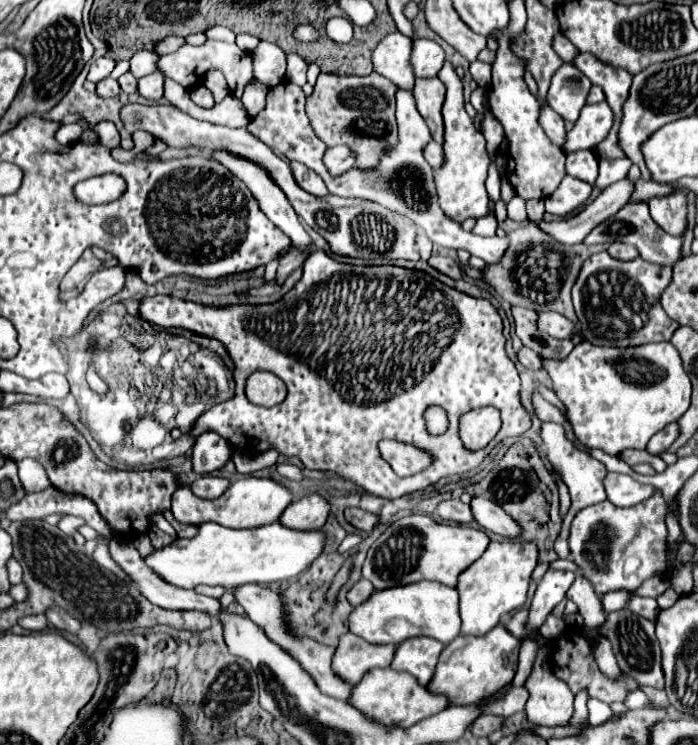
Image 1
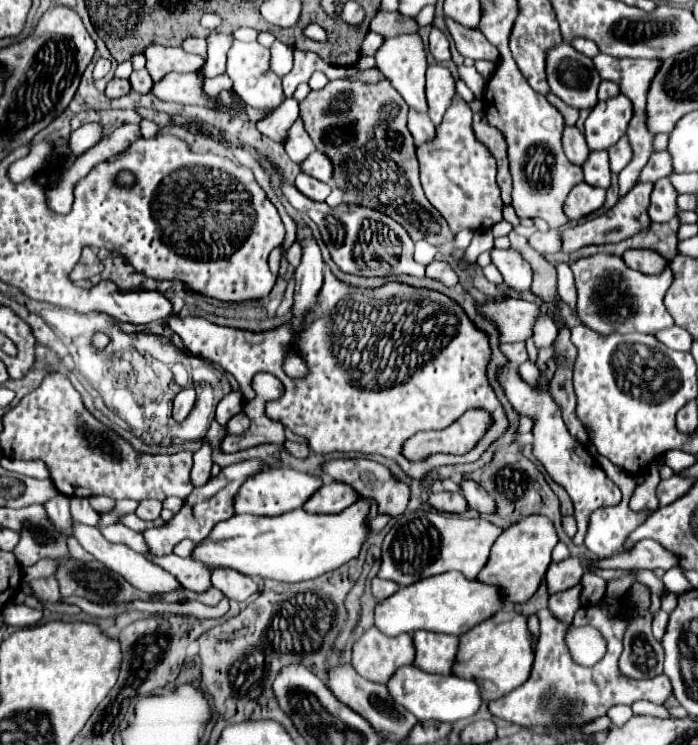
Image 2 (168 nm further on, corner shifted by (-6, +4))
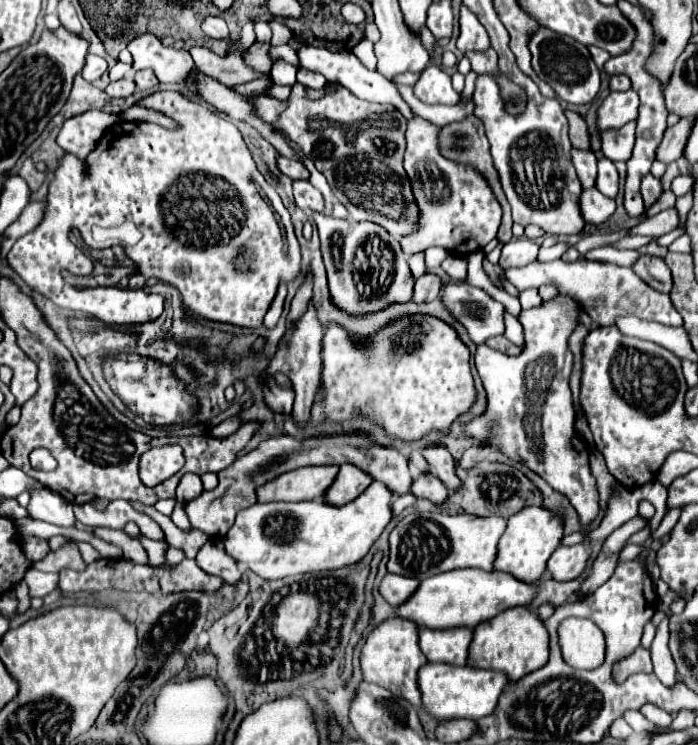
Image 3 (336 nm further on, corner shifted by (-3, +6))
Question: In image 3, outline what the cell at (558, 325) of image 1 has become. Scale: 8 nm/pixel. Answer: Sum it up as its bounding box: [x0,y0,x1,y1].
[442,282,506,344]

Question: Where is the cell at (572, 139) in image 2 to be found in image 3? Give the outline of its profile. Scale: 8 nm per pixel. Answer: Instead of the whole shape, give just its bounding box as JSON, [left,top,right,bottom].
[572,148,596,188]

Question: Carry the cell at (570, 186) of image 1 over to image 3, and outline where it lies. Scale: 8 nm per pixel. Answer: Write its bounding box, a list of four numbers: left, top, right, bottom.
[580,188,616,224]

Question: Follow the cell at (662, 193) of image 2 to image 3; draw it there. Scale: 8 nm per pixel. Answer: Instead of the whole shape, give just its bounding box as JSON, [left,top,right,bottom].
[640,174,664,208]

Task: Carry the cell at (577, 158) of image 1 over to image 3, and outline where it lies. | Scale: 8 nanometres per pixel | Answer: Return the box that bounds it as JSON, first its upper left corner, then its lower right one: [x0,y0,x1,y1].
[596,158,618,198]

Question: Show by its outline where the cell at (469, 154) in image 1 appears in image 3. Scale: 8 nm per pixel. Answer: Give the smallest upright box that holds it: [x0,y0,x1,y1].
[402,118,502,254]

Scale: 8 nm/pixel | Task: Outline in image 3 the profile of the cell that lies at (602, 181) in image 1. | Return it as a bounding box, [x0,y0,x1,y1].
[602,122,634,162]

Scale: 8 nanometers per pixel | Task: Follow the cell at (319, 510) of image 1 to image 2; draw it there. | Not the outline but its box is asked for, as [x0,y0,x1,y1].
[303,480,361,514]

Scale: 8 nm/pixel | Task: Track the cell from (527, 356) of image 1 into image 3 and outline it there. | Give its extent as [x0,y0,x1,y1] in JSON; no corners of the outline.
[486,336,520,356]

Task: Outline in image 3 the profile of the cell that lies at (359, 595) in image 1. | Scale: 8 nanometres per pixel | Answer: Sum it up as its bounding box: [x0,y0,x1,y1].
[380,574,418,608]

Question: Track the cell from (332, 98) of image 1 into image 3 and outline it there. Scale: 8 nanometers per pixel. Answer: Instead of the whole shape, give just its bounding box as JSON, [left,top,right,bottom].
[280,84,420,238]

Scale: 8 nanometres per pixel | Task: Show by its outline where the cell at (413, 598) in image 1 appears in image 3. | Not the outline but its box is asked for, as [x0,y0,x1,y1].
[394,570,536,628]

